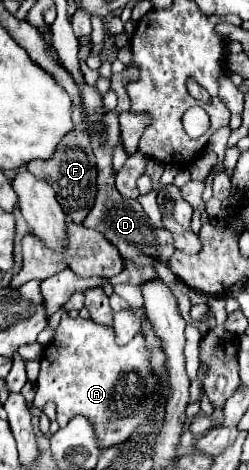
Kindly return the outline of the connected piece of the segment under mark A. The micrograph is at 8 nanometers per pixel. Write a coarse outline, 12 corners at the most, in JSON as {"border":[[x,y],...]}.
{"border":[[62,314],[34,404],[126,442],[164,400],[144,330]]}

